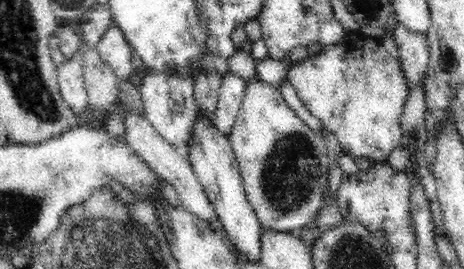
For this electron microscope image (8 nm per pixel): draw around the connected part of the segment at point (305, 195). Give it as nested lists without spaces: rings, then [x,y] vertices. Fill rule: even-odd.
[[[252,78],[244,103],[240,107],[238,119],[227,139],[235,154],[247,200],[257,214],[263,229],[274,233],[296,233],[312,224],[319,217],[319,209],[324,201],[324,191],[328,189],[330,168],[327,146],[321,133],[316,133],[284,102],[280,91],[270,84]]]

